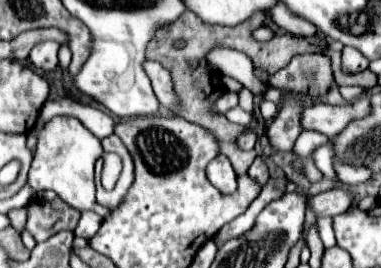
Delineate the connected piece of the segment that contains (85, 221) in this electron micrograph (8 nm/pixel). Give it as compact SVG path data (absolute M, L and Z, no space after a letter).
M85 210L85 212L81 212L81 218L79 218L73 232L75 232L75 236L89 240L99 230L99 226L101 226L101 216L91 212L91 210Z

